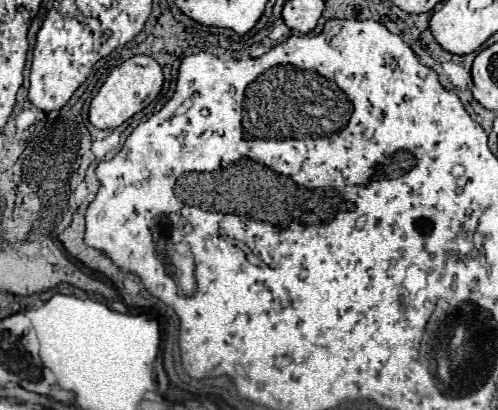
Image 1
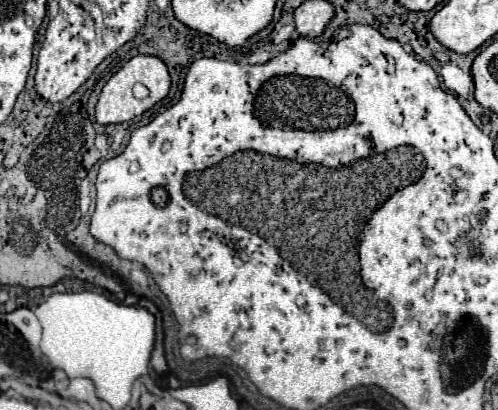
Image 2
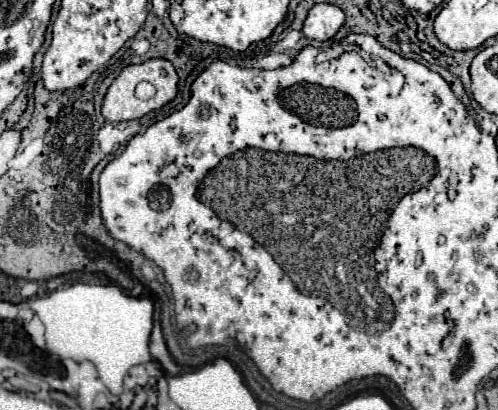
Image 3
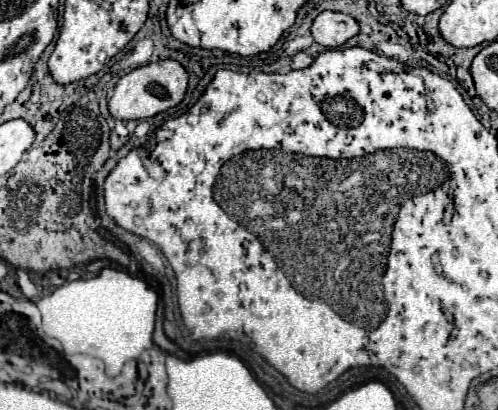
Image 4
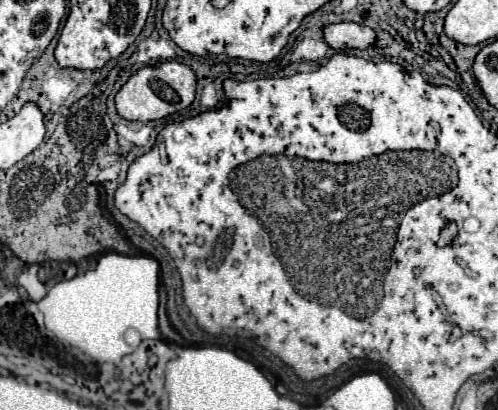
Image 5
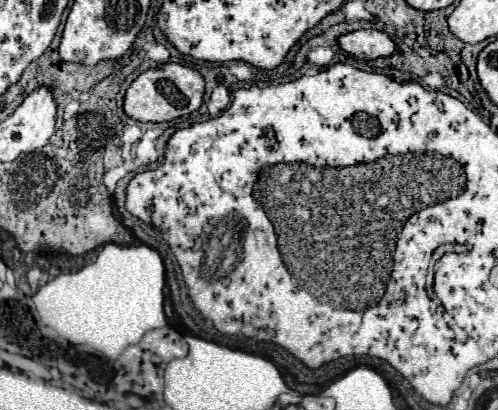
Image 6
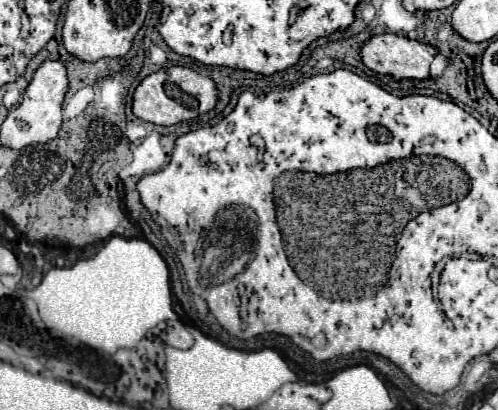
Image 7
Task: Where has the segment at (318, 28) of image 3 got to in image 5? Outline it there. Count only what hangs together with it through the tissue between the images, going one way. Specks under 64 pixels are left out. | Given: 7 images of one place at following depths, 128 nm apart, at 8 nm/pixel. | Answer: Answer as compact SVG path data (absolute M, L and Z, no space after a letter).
M338 22L338 24L326 24L322 28L324 42L334 48L336 52L344 52L348 48L368 48L376 40L376 32L364 24L356 22Z

